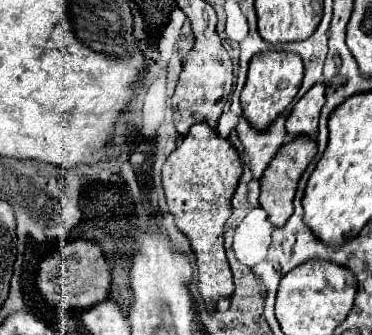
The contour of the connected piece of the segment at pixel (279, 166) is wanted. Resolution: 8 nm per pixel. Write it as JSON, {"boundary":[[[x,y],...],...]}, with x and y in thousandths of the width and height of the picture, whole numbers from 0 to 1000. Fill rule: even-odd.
{"boundary":[[[782,418],[777,430],[755,436],[745,466],[728,478],[718,507],[707,513],[696,609],[723,639],[723,663],[734,675],[761,675],[777,657],[777,645],[788,639],[788,591],[793,591],[793,573],[798,573],[804,531],[820,513],[820,501],[836,490],[847,460],[852,460],[847,418]]]}

